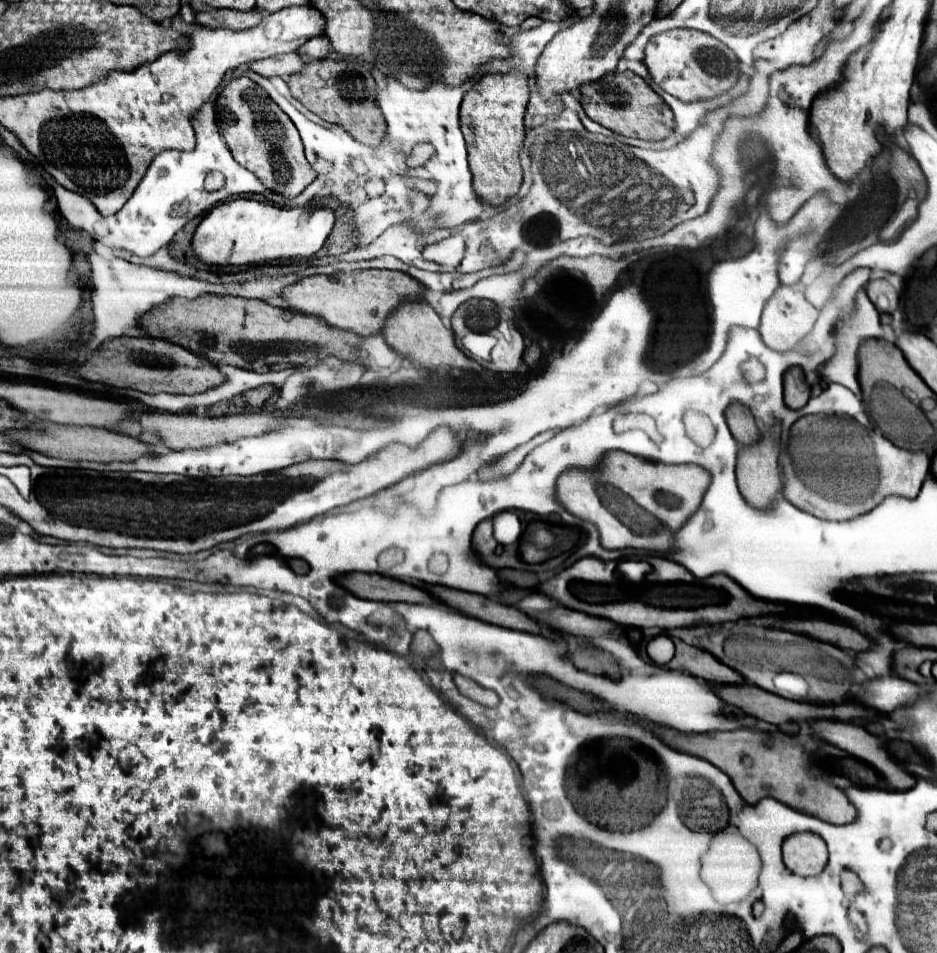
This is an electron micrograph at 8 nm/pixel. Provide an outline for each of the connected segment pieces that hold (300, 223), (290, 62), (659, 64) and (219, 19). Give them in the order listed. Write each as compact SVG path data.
M235 198L223 204L217 204L197 226L193 234L193 254L197 260L201 260L207 266L225 266L231 272L233 268L243 266L263 266L269 262L287 262L287 260L307 260L311 258L327 240L331 228L335 224L335 212L333 210L305 210L305 208L289 208L279 210L273 204L257 202L251 198Z
M281 54L281 56L275 56L275 58L265 58L265 60L259 60L259 62L251 62L249 68L253 68L255 72L259 72L261 76L281 76L281 78L287 78L291 74L299 74L303 70L305 62L299 54Z
M689 28L669 30L653 36L645 48L645 64L653 82L683 102L713 100L731 90L741 74L737 56L723 42L705 32Z
M209 10L199 12L197 22L207 28L227 28L227 30L247 30L261 22L261 14L257 10L239 12L239 10Z

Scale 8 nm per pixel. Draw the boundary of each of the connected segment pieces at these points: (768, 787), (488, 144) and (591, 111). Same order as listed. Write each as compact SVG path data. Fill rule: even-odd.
M747 727L729 732L707 732L707 734L681 734L669 728L659 728L657 732L667 744L675 746L677 750L705 758L717 768L721 768L733 780L741 798L751 806L757 804L761 798L771 796L799 812L817 816L831 824L849 824L857 816L857 810L849 802L843 788L835 786L833 782L823 777L806 773L801 759L806 757L805 743L811 738L810 736L805 737L800 734L792 736L779 731L777 734L771 734L767 741L762 741L762 737L765 738L767 735L766 732ZM745 756L751 758L749 766L743 764Z
M519 72L483 76L461 102L461 132L467 142L469 170L473 174L473 190L483 204L501 206L517 196L523 172L519 154L525 138L523 116L529 100L527 76Z
M613 72L599 82L591 82L581 90L581 104L587 116L615 134L641 140L665 140L673 128L673 112L665 100L637 74L633 72Z

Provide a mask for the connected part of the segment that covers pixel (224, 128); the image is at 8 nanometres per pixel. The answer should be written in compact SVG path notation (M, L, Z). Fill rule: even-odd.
M247 76L231 80L221 94L215 100L215 116L219 130L225 136L225 142L233 154L233 158L253 172L267 190L281 194L285 198L295 198L301 194L317 176L317 172L311 168L303 154L303 144L299 138L299 132L295 124L289 120L289 116L269 98L267 92L263 92L263 102L251 94L251 106L247 106L247 90L255 90L255 82L251 82Z

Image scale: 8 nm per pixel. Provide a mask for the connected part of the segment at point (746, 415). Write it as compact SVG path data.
M733 404L727 408L727 424L731 428L733 438L741 444L741 446L753 446L759 442L761 438L761 430L755 422L755 418L751 416L751 412L741 406L741 404Z

